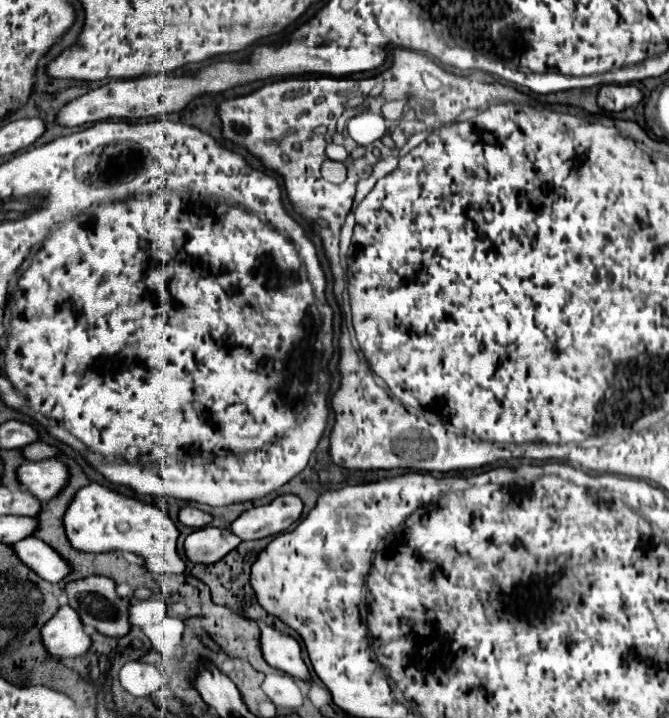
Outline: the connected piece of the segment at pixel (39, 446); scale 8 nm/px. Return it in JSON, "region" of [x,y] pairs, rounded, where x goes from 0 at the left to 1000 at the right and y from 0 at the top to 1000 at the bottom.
{"region":[[[51,617],[36,623],[36,636],[42,642],[66,642],[66,639],[78,639],[87,634],[87,625],[72,620],[72,617]]]}

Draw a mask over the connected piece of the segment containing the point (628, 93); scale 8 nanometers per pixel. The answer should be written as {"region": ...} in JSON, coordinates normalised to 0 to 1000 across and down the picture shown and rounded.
{"region":[[[903,118],[894,130],[894,146],[903,155],[933,155],[960,141],[960,127],[951,118]]]}

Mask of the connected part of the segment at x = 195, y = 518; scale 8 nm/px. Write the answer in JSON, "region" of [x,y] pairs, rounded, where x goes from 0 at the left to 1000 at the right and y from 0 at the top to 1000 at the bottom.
{"region":[[[278,703],[278,706],[272,706],[272,709],[269,709],[266,723],[269,723],[269,728],[275,728],[275,731],[284,731],[284,734],[293,734],[293,737],[296,737],[296,734],[308,734],[308,731],[317,726],[317,717],[314,717],[314,714],[305,714],[305,712],[293,709],[293,706]]]}

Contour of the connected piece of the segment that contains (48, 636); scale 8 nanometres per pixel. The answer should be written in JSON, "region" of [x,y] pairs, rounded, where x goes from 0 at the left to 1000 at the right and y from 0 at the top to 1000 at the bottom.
{"region":[[[105,843],[87,848],[87,854],[63,873],[63,893],[81,915],[117,915],[135,904],[135,887],[114,851]]]}

